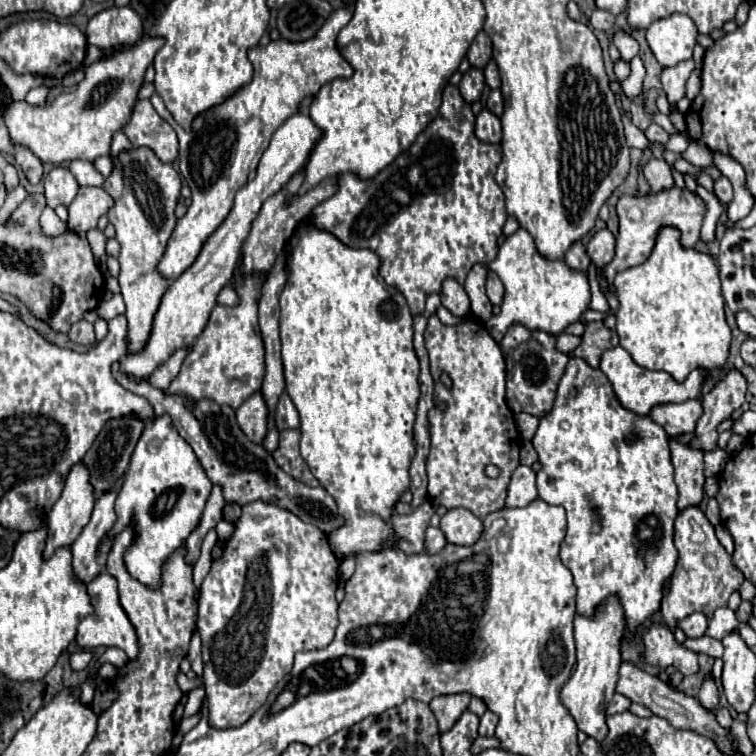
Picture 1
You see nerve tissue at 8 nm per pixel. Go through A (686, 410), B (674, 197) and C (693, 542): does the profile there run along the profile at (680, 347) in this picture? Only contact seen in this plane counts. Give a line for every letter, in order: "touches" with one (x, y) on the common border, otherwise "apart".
A: apart
B: touches (651, 252)
C: apart

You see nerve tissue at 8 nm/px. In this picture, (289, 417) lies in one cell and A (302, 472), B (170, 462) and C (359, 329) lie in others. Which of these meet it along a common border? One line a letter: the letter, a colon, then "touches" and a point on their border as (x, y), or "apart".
A: touches (288, 429)
B: apart
C: touches (295, 408)

